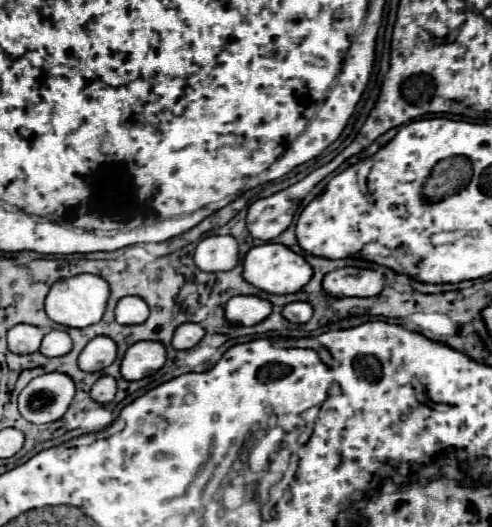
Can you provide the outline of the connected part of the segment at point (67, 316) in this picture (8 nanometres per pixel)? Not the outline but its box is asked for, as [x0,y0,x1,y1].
[46,274,110,328]

